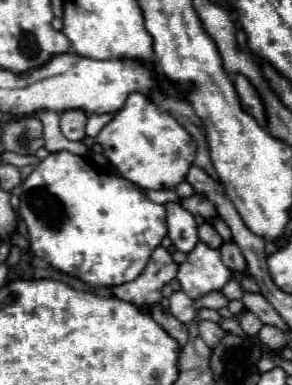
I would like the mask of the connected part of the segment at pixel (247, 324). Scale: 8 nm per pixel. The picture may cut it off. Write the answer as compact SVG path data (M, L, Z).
M246 312L244 316L240 316L240 328L250 334L250 336L256 336L262 328L262 322L252 314L252 312Z

